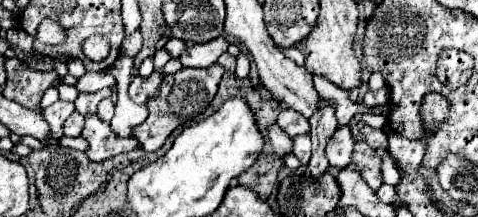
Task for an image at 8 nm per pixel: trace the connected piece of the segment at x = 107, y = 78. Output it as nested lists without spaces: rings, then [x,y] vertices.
[[[98,71],[98,73],[84,73],[78,83],[76,89],[84,91],[84,93],[94,93],[100,91],[104,87],[112,87],[114,85],[114,75],[110,71]]]

